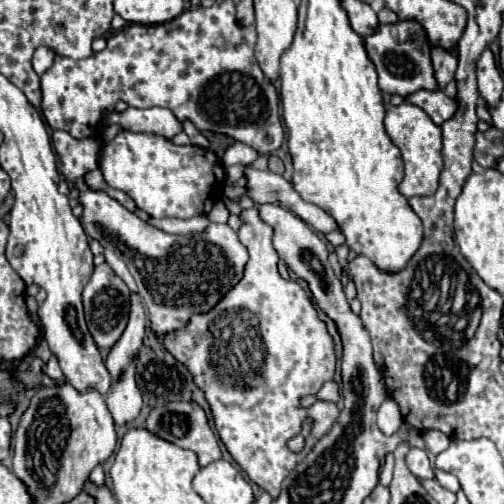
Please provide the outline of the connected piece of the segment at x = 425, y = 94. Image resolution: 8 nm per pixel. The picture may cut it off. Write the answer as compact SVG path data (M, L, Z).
M441 90L413 92L413 96L407 96L405 100L423 108L437 126L441 126L445 120L449 120L457 110L457 100L447 98L445 92L441 92Z

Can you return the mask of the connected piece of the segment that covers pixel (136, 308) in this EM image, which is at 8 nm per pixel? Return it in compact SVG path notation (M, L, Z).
M137 294L131 296L131 312L129 312L129 324L117 344L111 348L109 356L105 358L105 366L109 368L111 380L117 382L121 378L121 372L139 356L139 348L143 344L147 326L145 306Z

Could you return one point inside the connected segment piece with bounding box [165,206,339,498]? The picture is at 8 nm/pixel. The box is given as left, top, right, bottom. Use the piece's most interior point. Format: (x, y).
(262, 348)

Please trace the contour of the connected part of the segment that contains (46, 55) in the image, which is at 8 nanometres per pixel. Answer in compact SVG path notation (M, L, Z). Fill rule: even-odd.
M39 46L33 54L33 68L37 74L43 74L47 68L53 66L53 60L55 60L55 52L47 46Z

